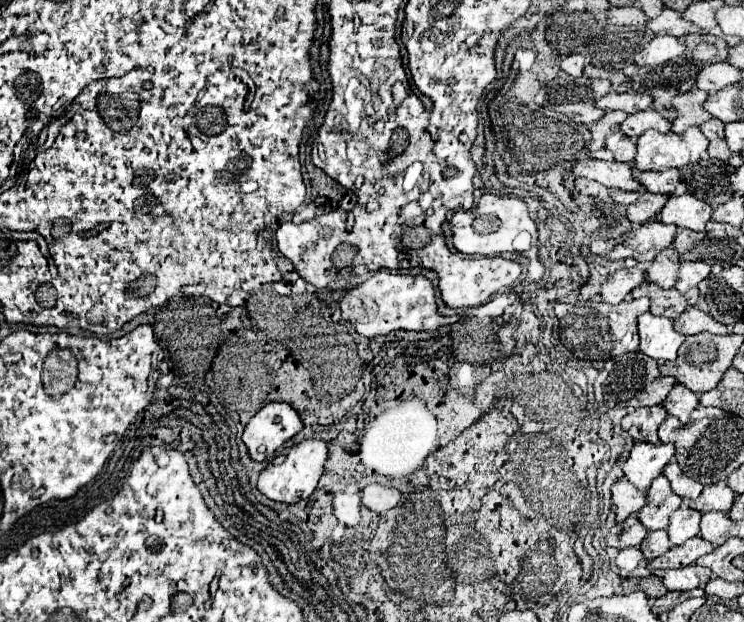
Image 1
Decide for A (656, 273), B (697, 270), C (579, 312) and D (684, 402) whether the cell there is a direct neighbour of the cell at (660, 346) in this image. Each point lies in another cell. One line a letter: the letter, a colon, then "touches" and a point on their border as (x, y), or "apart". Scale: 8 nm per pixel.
A: apart
B: apart
C: touches (637, 328)
D: apart

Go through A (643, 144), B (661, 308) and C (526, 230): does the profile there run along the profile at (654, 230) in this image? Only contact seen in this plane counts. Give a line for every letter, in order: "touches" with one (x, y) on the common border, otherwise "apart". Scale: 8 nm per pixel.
A: apart
B: apart
C: apart

